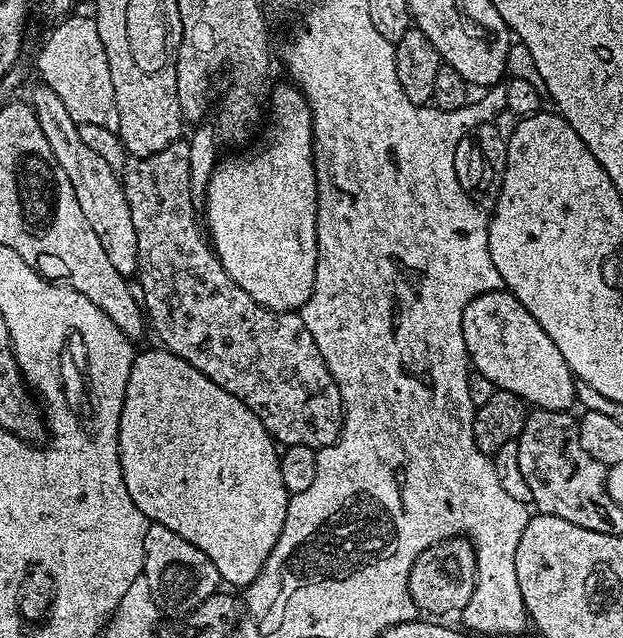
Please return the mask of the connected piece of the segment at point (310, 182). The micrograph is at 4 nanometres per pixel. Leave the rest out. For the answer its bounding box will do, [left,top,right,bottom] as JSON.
[203,82,317,312]

